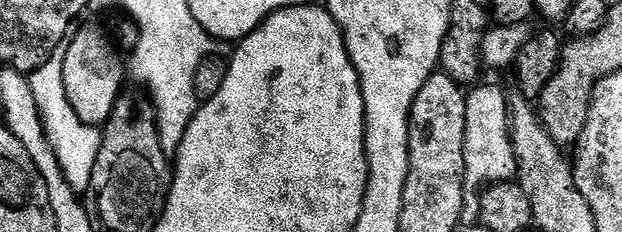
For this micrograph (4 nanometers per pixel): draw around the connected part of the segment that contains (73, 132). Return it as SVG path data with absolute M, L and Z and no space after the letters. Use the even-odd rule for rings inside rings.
M67 43L56 47L55 54L47 63L29 76L29 85L35 94L35 102L39 106L41 121L45 123L45 133L55 150L55 158L59 158L59 166L71 186L79 194L89 189L91 174L95 170L95 162L101 149L102 129L92 124L84 124L75 114L71 102L67 98L67 90L63 90L63 63L67 56Z

